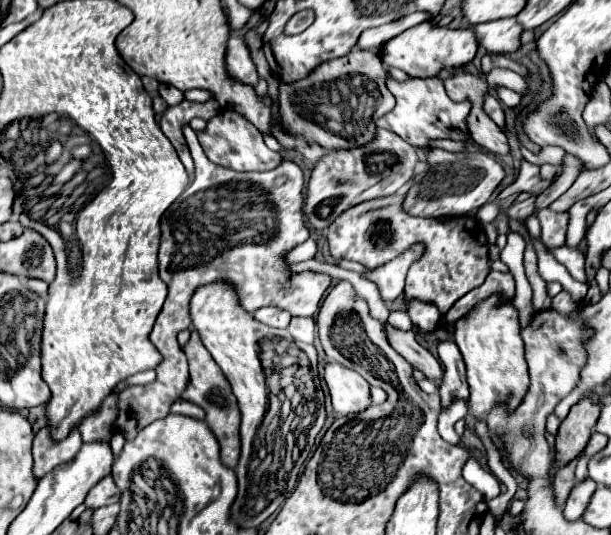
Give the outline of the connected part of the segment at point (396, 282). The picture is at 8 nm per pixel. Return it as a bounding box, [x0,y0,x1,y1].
[370,243,424,301]

